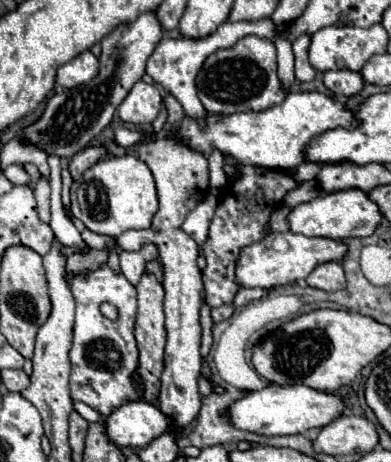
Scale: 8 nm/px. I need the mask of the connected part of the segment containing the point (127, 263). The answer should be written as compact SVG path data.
M152 242L142 244L142 248L136 250L136 252L122 252L122 254L120 254L122 274L128 278L130 284L138 284L140 276L144 274L144 266L146 266L150 260L156 260L158 254L160 254L160 252L158 252L158 246L152 244Z

